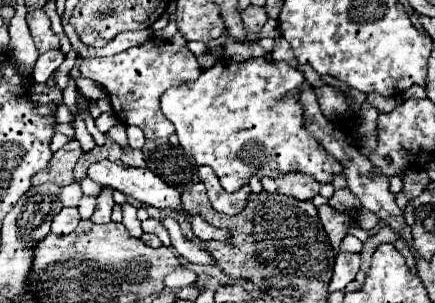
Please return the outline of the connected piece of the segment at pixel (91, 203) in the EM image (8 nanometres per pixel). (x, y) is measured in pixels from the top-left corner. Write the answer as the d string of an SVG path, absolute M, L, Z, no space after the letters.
M82 196L82 200L80 200L80 204L78 204L78 210L80 210L80 216L82 216L82 220L86 220L86 218L90 218L92 216L92 212L94 212L94 208L96 208L96 198L94 196Z

